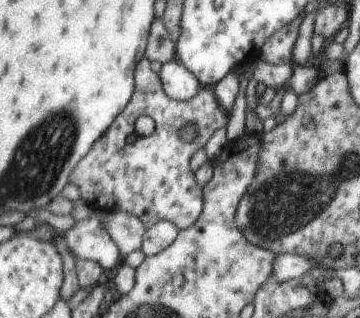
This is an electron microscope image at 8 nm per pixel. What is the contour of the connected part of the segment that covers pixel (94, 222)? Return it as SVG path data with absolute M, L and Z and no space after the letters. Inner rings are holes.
M97 212L89 219L73 223L64 239L71 253L79 259L93 260L105 271L113 271L124 261L119 248L103 227L104 213Z

